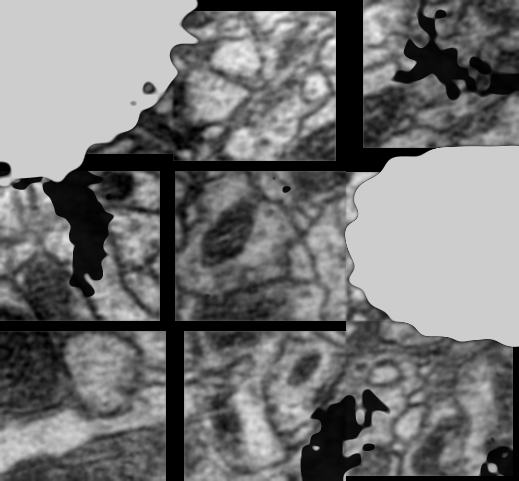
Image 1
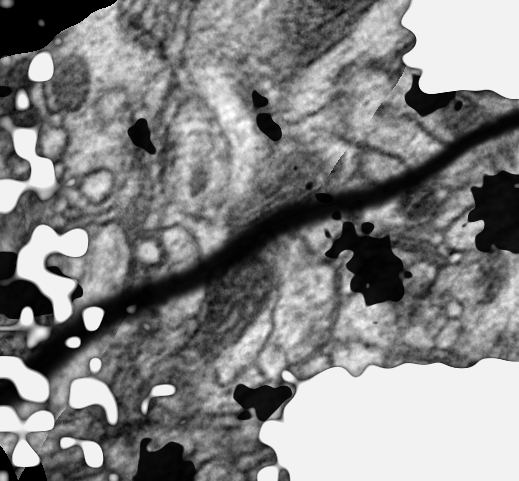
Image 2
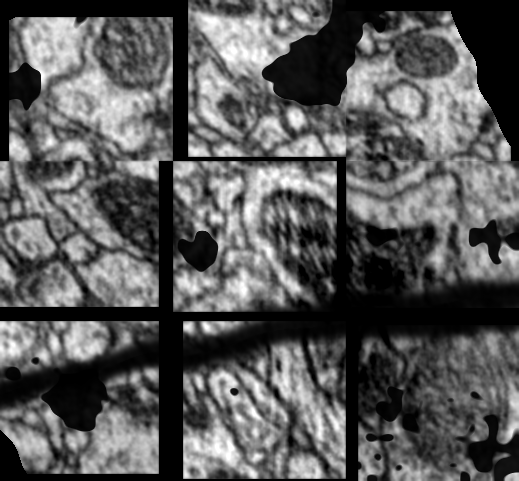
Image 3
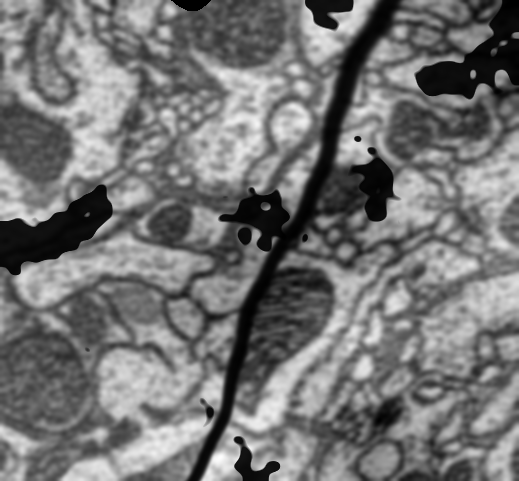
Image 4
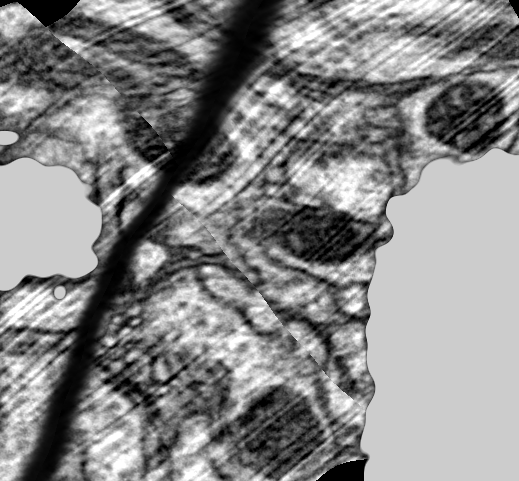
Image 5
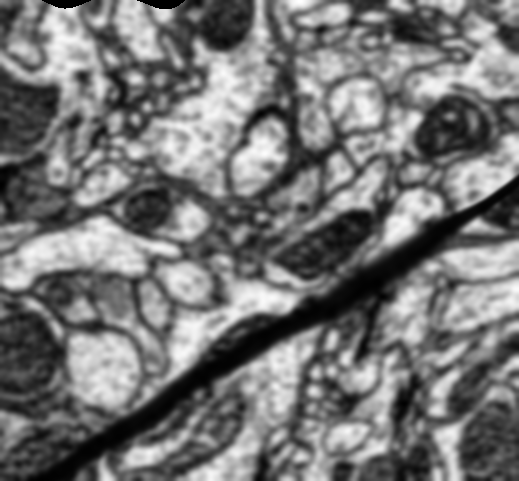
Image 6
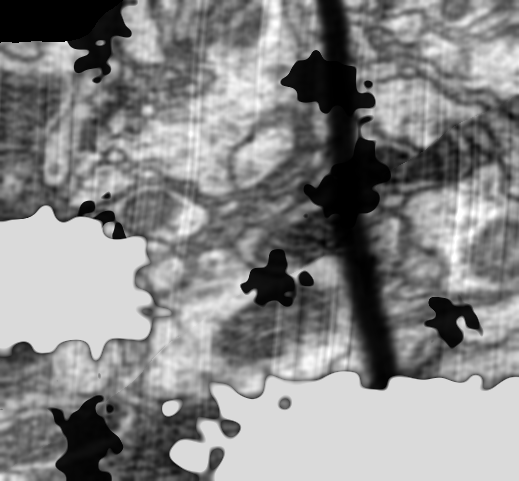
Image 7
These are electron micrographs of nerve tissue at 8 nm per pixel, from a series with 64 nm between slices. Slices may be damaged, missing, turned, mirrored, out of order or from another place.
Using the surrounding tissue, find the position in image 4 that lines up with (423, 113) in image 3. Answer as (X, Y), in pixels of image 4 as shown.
(364, 474)

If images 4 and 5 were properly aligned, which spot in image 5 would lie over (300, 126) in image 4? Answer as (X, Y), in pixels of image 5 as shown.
(313, 346)

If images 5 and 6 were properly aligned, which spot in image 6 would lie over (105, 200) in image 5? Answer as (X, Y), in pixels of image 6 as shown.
(141, 341)

